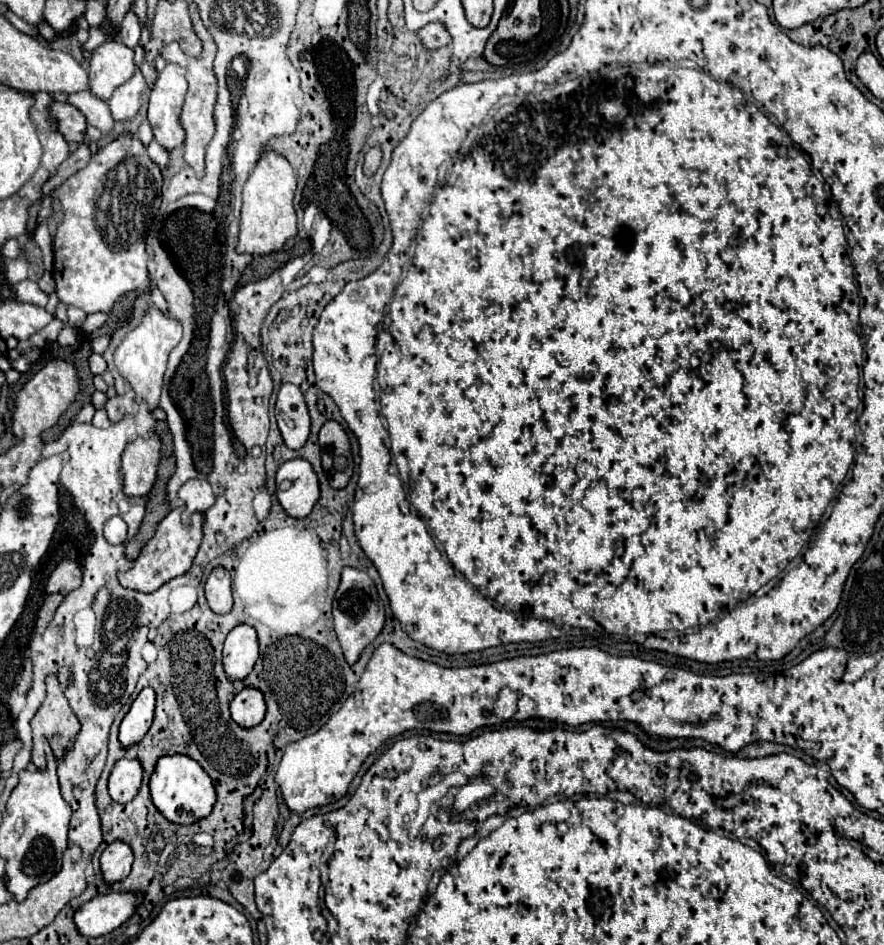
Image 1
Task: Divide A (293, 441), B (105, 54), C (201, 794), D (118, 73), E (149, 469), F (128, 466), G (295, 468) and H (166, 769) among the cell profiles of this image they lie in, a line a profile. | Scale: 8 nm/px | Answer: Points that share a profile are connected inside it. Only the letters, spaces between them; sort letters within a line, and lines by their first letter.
A
B D
C H
E F
G

